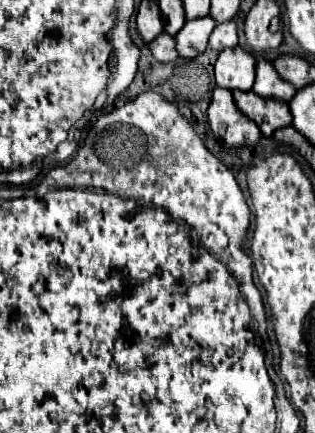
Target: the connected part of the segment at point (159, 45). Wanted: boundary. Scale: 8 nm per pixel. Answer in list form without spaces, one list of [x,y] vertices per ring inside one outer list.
[[[160,33],[148,47],[150,47],[154,59],[160,63],[170,63],[170,61],[176,61],[176,57],[178,57],[174,37],[170,37],[170,35]]]

